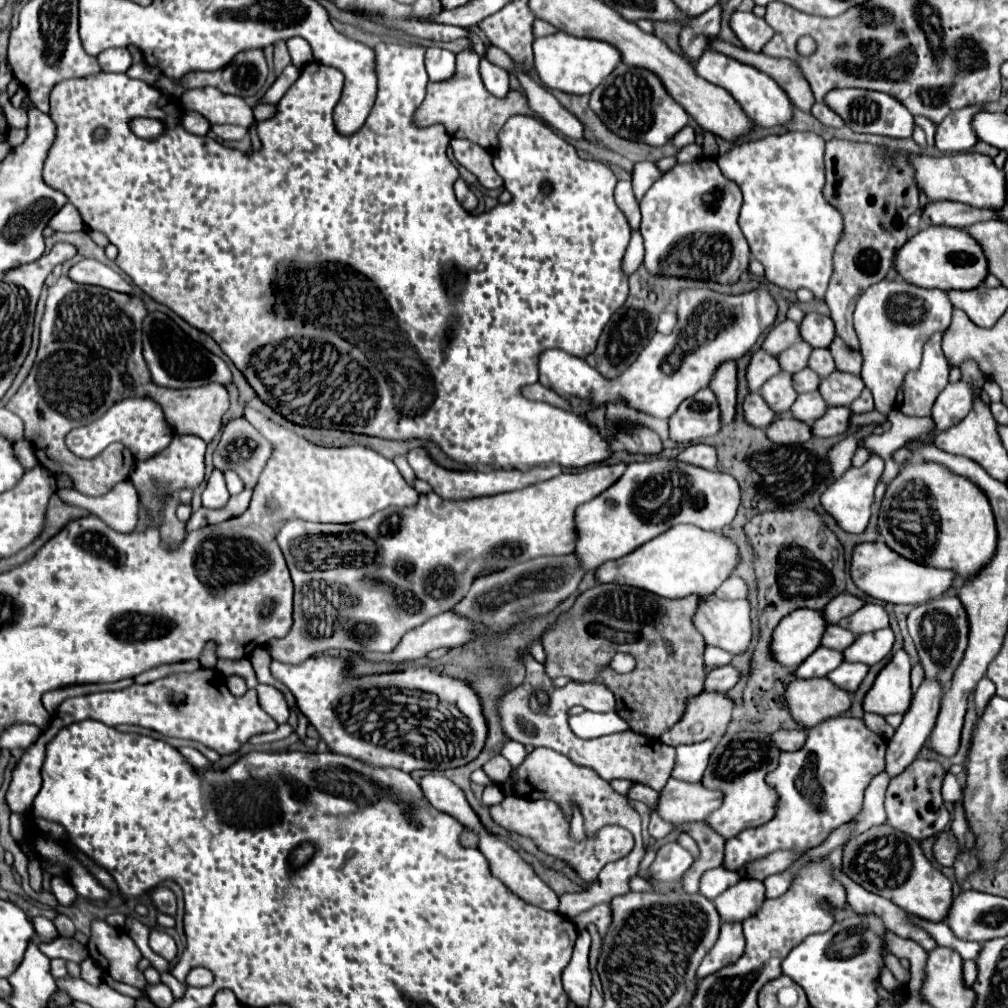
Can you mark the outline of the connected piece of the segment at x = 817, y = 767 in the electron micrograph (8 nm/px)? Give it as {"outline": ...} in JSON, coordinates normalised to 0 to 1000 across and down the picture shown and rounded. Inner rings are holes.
{"outline":[[[829,710],[804,722],[798,740],[790,746],[776,746],[772,762],[760,770],[762,780],[772,788],[770,810],[722,833],[718,859],[734,863],[772,843],[804,843],[813,839],[825,823],[843,815],[855,804],[859,780],[877,764],[877,748],[879,732],[861,724],[853,712]]]}

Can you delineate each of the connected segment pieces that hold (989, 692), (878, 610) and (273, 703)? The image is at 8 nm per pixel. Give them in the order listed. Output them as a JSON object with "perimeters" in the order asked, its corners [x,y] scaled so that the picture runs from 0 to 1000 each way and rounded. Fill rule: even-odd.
{"perimeters":[[[[974,673],[974,675],[970,677],[968,687],[966,687],[966,696],[968,696],[968,706],[970,706],[970,710],[976,706],[978,698],[980,698],[980,694],[982,694],[984,690],[986,690],[986,679],[984,679],[984,675],[982,675],[982,673]]],[[[859,599],[851,607],[847,607],[845,611],[833,615],[833,621],[845,623],[845,627],[849,627],[849,631],[853,631],[859,627],[869,627],[873,623],[879,623],[881,621],[881,609],[873,599]]],[[[256,679],[254,685],[256,685],[258,700],[260,700],[268,710],[272,710],[272,714],[274,714],[276,718],[286,716],[288,702],[286,702],[286,698],[284,698],[282,688],[280,688],[276,683],[272,683],[272,681],[262,681],[262,679]]]]}

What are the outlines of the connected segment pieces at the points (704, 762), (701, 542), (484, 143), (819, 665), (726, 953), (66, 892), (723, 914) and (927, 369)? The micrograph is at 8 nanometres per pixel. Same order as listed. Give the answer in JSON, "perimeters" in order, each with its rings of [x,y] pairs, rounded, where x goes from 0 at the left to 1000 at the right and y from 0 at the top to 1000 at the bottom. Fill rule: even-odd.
{"perimeters":[[[[698,734],[692,738],[673,740],[671,742],[671,762],[667,764],[667,772],[692,776],[702,760],[702,752],[708,740],[710,740],[710,734]]],[[[669,522],[663,528],[655,530],[653,534],[637,540],[629,548],[613,556],[599,558],[595,563],[591,563],[591,577],[623,579],[667,595],[685,589],[702,591],[724,571],[730,558],[732,558],[732,544],[726,536],[710,528],[694,526],[690,522]]],[[[464,46],[461,50],[452,54],[452,75],[446,81],[427,81],[423,97],[419,105],[413,111],[413,123],[415,125],[429,125],[429,123],[438,123],[442,125],[442,131],[448,137],[462,137],[478,147],[490,151],[496,141],[494,141],[494,131],[500,125],[502,117],[506,113],[524,113],[534,119],[538,119],[524,103],[524,95],[520,89],[506,87],[500,97],[494,97],[482,89],[478,83],[475,72],[476,57],[470,51],[469,46]]],[[[812,643],[802,651],[792,663],[790,663],[790,673],[812,673],[812,671],[821,671],[827,663],[835,659],[835,647],[823,645],[823,643]]],[[[716,917],[714,929],[706,942],[698,948],[694,960],[692,960],[692,970],[698,970],[716,958],[722,958],[730,954],[738,944],[738,927],[736,927],[736,917]]],[[[52,869],[52,885],[54,885],[54,889],[58,891],[58,895],[62,897],[62,899],[67,899],[67,897],[71,897],[73,893],[75,893],[75,883],[71,881],[71,877],[69,875],[65,875],[65,871],[60,871],[60,869]]],[[[738,871],[730,879],[716,885],[708,897],[716,915],[738,915],[756,901],[758,893],[758,877],[748,871]]],[[[927,331],[917,343],[917,355],[909,369],[901,369],[889,393],[889,405],[899,413],[923,413],[923,405],[940,381],[940,357],[933,345],[935,331]]]]}

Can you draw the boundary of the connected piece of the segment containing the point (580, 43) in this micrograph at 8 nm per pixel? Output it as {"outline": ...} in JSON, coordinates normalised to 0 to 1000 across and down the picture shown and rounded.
{"outline":[[[555,31],[544,38],[530,40],[530,67],[536,79],[544,87],[552,87],[563,93],[585,93],[615,62],[615,52],[593,40],[571,38],[565,34]]]}

